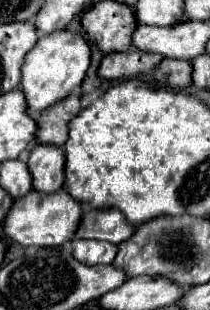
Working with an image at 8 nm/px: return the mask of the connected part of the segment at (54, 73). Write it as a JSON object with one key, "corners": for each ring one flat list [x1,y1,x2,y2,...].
{"corners":[[54,31,46,37,40,37,34,49,26,55,26,63,22,67,22,83,20,89,26,95,28,113,32,117,40,115,50,105,66,99,72,91,80,89,80,83,84,81,84,75,90,67,90,45,80,33,72,31]]}

